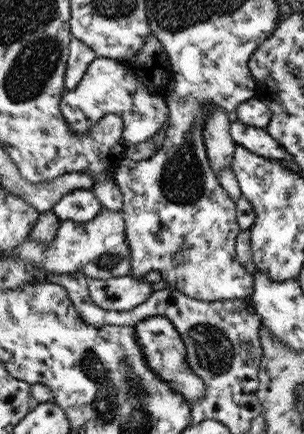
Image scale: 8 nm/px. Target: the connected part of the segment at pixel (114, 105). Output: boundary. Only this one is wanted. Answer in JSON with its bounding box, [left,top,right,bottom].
[61,57,170,146]

